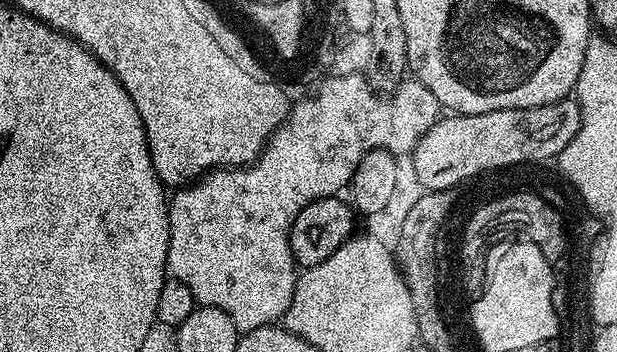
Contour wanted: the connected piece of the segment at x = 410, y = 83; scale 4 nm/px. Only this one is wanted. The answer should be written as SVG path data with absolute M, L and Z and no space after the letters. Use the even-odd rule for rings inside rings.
M364 74L357 76L337 77L335 81L330 81L328 86L318 96L318 99L312 99L308 94L301 97L301 100L294 102L289 109L289 115L284 123L277 128L277 132L269 138L269 143L265 150L257 160L248 167L230 167L228 169L214 169L201 176L200 179L182 186L180 189L174 190L169 203L169 248L167 249L167 261L165 266L168 274L174 279L183 281L183 285L187 285L187 289L191 289L194 304L203 307L214 307L215 309L223 309L223 313L227 313L227 317L231 317L231 321L235 321L238 332L254 331L260 327L272 327L278 321L284 320L287 309L291 305L291 297L295 293L295 285L297 284L297 276L299 274L298 264L293 257L293 250L289 244L289 234L295 225L295 217L299 217L299 213L307 205L311 205L317 199L327 199L341 193L341 190L348 188L353 181L353 174L359 165L359 161L363 161L363 157L371 149L381 147L385 151L389 151L392 147L398 150L408 148L413 150L414 145L421 140L423 133L427 133L427 129L431 129L431 125L435 125L439 116L442 114L443 108L438 103L437 98L431 89L427 89L427 85L423 85L419 80L409 77L400 84L395 91L388 97L382 97L373 90L371 85L365 79Z

